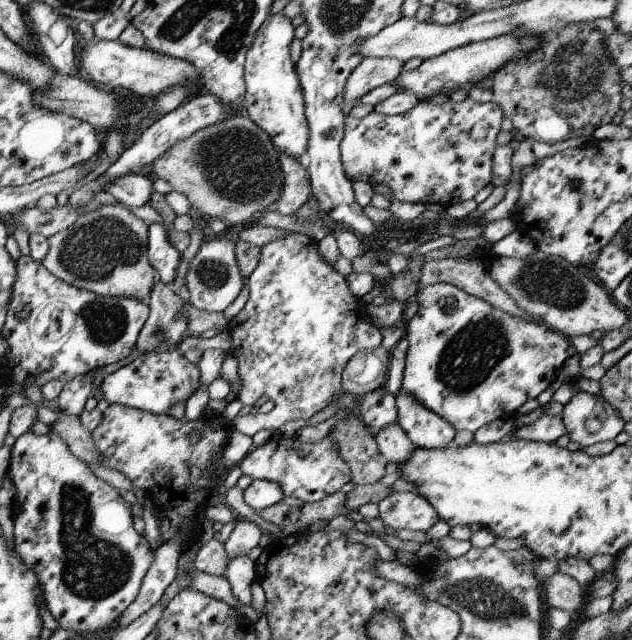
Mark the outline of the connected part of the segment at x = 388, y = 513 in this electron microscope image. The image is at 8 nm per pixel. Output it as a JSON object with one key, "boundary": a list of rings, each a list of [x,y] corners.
{"boundary":[[[389,492],[377,506],[383,526],[391,532],[401,528],[427,532],[439,520],[433,506],[417,492]]]}

